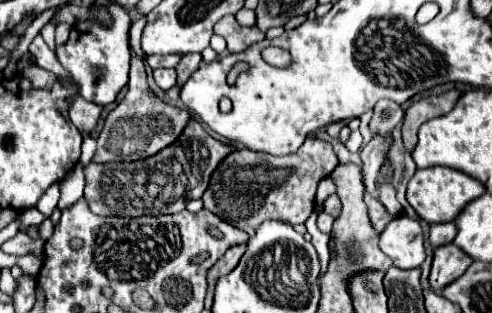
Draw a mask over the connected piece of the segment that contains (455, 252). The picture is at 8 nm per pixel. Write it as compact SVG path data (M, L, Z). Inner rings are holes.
M453 243L437 247L435 257L433 257L431 277L429 277L431 287L435 291L441 291L441 287L447 287L449 283L453 283L453 279L461 277L469 269L471 263L473 263L473 259L469 255L465 255L465 251L461 251Z

